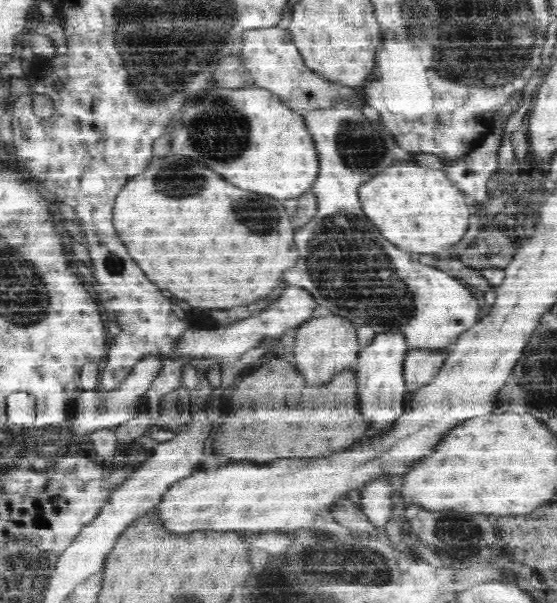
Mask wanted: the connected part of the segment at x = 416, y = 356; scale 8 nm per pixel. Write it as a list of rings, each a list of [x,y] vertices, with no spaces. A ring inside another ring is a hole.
[[[411,347],[405,358],[404,378],[408,391],[427,385],[447,359],[449,348],[421,349]]]

